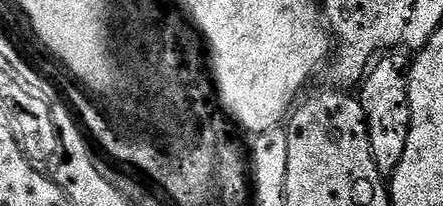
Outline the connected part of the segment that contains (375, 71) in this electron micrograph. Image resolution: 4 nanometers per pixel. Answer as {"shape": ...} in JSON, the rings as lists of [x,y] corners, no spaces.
{"shape":[[[385,53],[370,66],[366,76],[359,84],[359,98],[363,105],[365,124],[371,143],[371,157],[375,157],[375,165],[383,177],[391,177],[395,169],[399,169],[399,161],[403,161],[403,149],[407,149],[407,137],[411,125],[411,109],[409,108],[409,80],[407,72],[410,60],[404,59],[401,53]]]}

